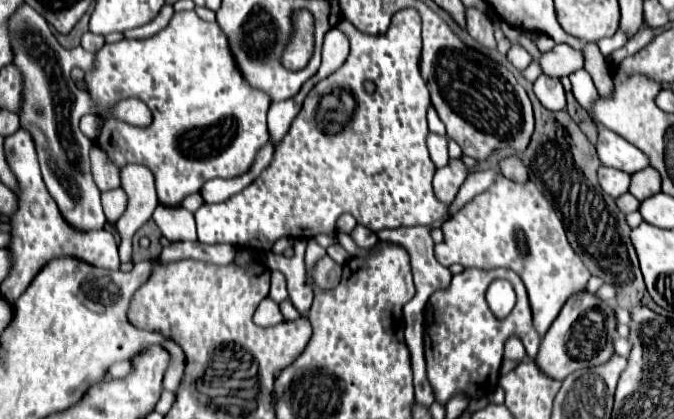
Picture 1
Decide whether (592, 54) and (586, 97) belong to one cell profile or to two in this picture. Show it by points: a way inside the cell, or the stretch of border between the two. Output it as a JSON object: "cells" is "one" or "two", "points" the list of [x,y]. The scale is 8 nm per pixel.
{"cells":"two","points":[[584,68],[591,76],[591,79],[593,79],[600,96]]}

